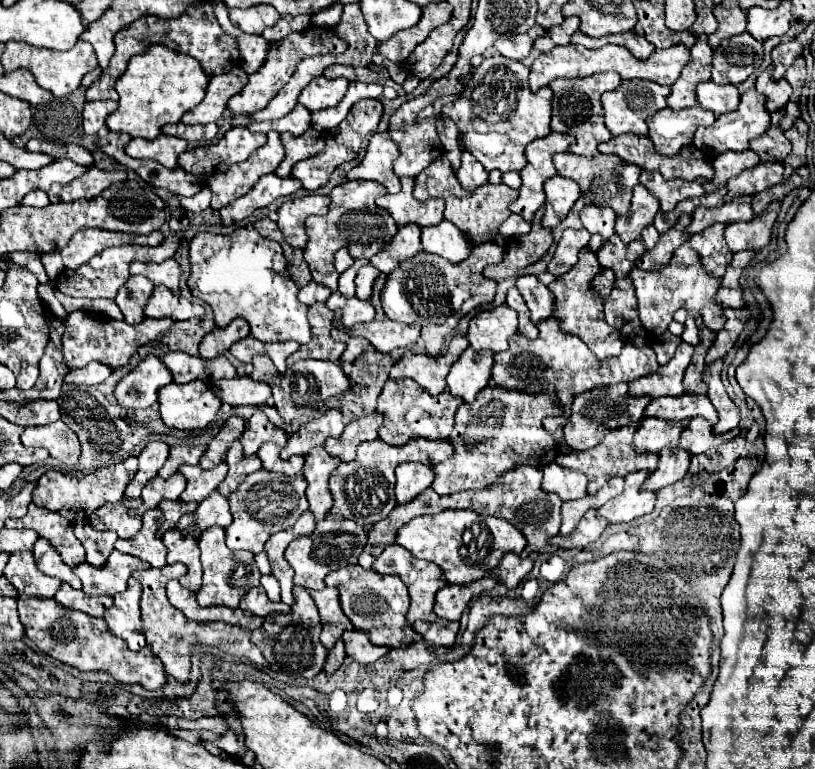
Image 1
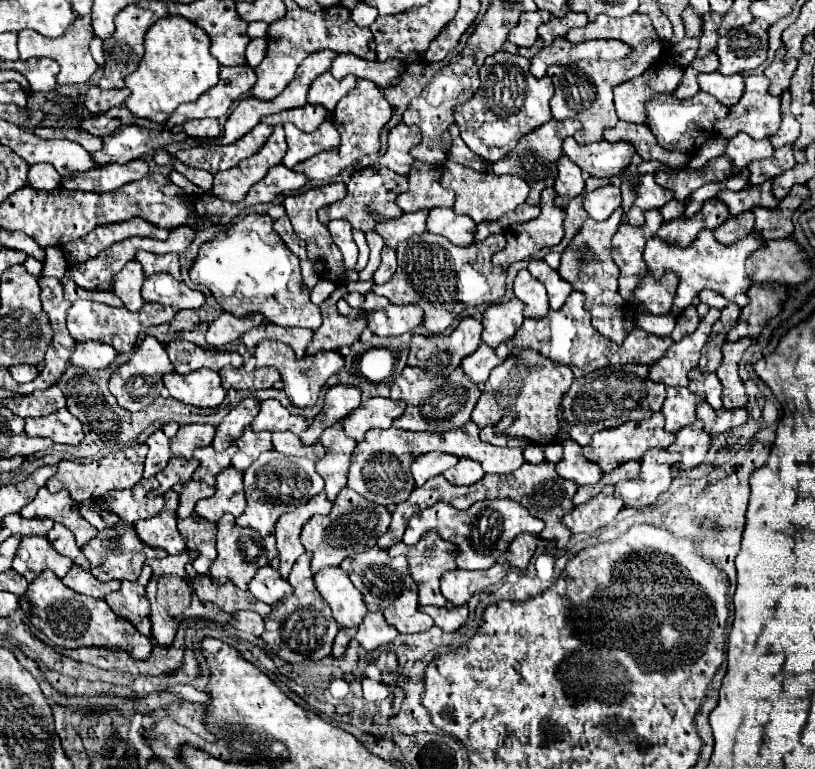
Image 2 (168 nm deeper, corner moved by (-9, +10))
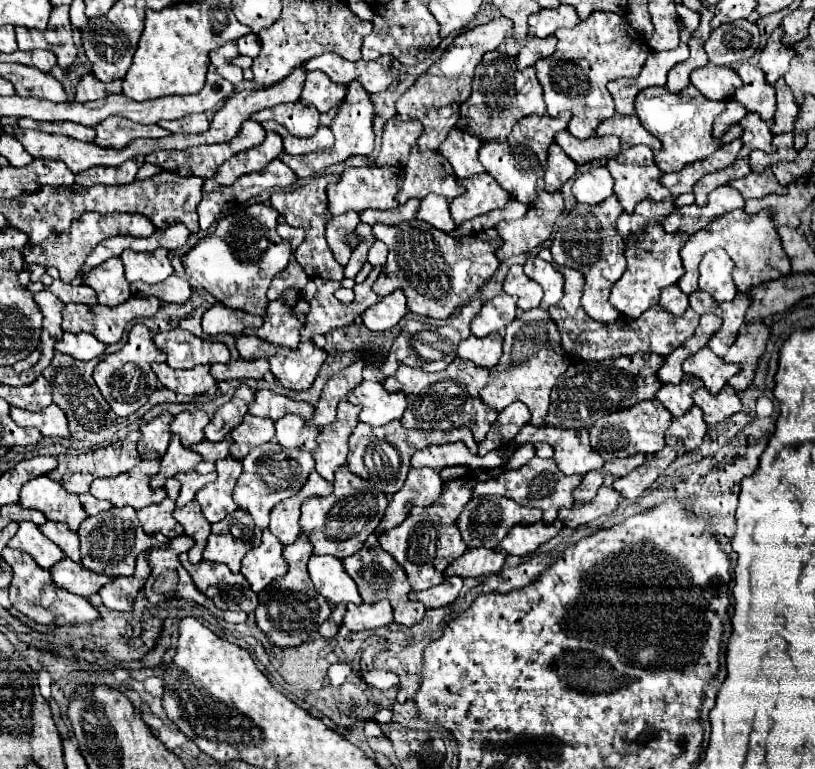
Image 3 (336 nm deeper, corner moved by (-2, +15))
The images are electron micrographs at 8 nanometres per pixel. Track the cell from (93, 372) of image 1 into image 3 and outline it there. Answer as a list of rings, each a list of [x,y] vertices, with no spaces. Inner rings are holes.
[[[65,333],[63,339],[55,345],[55,349],[79,361],[91,361],[103,357],[105,353],[105,345],[101,345],[101,341],[97,341],[91,333],[77,333],[77,335]]]

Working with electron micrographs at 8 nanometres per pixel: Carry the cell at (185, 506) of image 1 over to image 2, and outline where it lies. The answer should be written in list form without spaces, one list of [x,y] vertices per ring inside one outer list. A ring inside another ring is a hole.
[[[186,482],[186,484],[176,484],[174,490],[180,494],[180,506],[176,510],[178,518],[188,518],[194,512],[194,506],[202,498],[210,498],[216,490],[204,482]]]

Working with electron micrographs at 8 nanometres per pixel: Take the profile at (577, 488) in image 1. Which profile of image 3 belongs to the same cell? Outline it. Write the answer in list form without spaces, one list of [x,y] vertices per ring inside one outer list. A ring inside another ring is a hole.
[[[527,423],[515,437],[515,445],[545,441],[555,449],[555,463],[565,475],[585,475],[593,469],[601,469],[605,463],[603,457],[591,447],[587,429],[553,429],[553,427],[535,427]]]

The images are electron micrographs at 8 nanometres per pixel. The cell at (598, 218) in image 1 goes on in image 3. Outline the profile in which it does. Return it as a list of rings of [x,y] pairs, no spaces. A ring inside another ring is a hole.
[[[605,167],[589,169],[581,173],[573,183],[573,195],[579,203],[599,205],[613,193],[613,177]]]

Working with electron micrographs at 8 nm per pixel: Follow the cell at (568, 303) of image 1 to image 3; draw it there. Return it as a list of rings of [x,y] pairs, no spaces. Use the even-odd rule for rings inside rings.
[[[611,195],[601,205],[577,203],[575,209],[563,217],[559,231],[551,245],[555,263],[577,269],[585,275],[585,289],[583,289],[581,303],[583,303],[585,313],[599,323],[613,323],[619,317],[617,309],[609,303],[609,293],[611,293],[613,283],[625,273],[625,267],[627,267],[625,253],[623,253],[625,243],[615,227],[615,221],[621,213],[623,209],[621,209],[621,203],[617,201],[617,195]]]

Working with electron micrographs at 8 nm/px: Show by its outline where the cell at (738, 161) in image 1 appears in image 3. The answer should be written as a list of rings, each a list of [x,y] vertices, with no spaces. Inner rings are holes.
[[[747,113],[739,125],[743,127],[743,151],[749,153],[753,149],[761,149],[765,153],[773,151],[773,119],[763,121],[757,113]]]

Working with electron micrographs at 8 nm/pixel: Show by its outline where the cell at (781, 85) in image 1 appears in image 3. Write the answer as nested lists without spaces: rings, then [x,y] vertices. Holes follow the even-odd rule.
[[[777,31],[771,33],[767,45],[761,51],[761,69],[765,71],[769,83],[775,83],[779,77],[783,77],[789,71],[789,63],[793,55],[795,55],[793,47],[785,47]]]

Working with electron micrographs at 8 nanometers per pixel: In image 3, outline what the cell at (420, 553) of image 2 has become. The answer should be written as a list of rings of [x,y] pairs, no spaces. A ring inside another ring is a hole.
[[[523,445],[517,447],[511,461],[507,463],[507,467],[499,467],[499,469],[477,469],[477,471],[469,471],[465,477],[459,477],[457,481],[447,481],[443,483],[443,493],[441,497],[429,505],[429,507],[413,507],[409,517],[395,529],[385,531],[379,535],[379,543],[385,551],[389,551],[389,555],[407,571],[409,583],[415,591],[423,591],[429,589],[433,585],[439,585],[445,579],[445,569],[451,561],[455,561],[457,557],[461,557],[461,553],[467,549],[465,541],[461,539],[461,533],[457,529],[457,517],[461,513],[461,509],[469,503],[471,495],[473,495],[473,485],[493,479],[505,471],[511,469],[521,469],[521,465],[525,465],[531,457],[535,457],[535,449],[533,445]]]

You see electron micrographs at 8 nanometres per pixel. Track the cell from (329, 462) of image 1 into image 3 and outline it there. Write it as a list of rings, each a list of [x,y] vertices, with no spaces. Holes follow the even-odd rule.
[[[341,401],[337,407],[337,419],[321,429],[317,437],[319,447],[313,451],[313,457],[317,461],[315,469],[323,479],[333,481],[333,473],[337,471],[337,467],[347,463],[347,441],[355,425],[357,407],[349,401]]]

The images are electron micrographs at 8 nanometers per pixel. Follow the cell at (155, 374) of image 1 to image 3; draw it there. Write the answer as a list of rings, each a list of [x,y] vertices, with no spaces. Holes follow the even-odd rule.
[[[135,323],[127,335],[127,343],[117,353],[107,355],[97,363],[93,371],[93,379],[101,395],[113,409],[113,413],[119,417],[127,417],[135,413],[139,407],[143,407],[151,397],[151,393],[157,389],[157,377],[151,371],[151,363],[163,363],[163,361],[165,361],[165,353],[161,353],[153,343],[151,331],[143,323]]]

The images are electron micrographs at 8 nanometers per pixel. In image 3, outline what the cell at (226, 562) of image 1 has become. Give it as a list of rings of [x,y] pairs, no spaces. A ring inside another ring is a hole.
[[[237,509],[223,521],[211,525],[211,535],[203,551],[203,559],[225,563],[233,573],[237,573],[245,553],[255,549],[259,541],[261,529],[257,529],[253,517],[249,517],[249,513],[243,509]]]

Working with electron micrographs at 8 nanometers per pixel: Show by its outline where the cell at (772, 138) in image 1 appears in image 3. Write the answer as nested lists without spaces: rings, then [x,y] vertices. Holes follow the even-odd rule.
[[[779,79],[775,83],[777,89],[777,111],[775,111],[775,133],[783,133],[783,131],[793,131],[797,115],[799,115],[799,105],[793,99],[791,89],[787,87],[787,83],[783,79]]]

